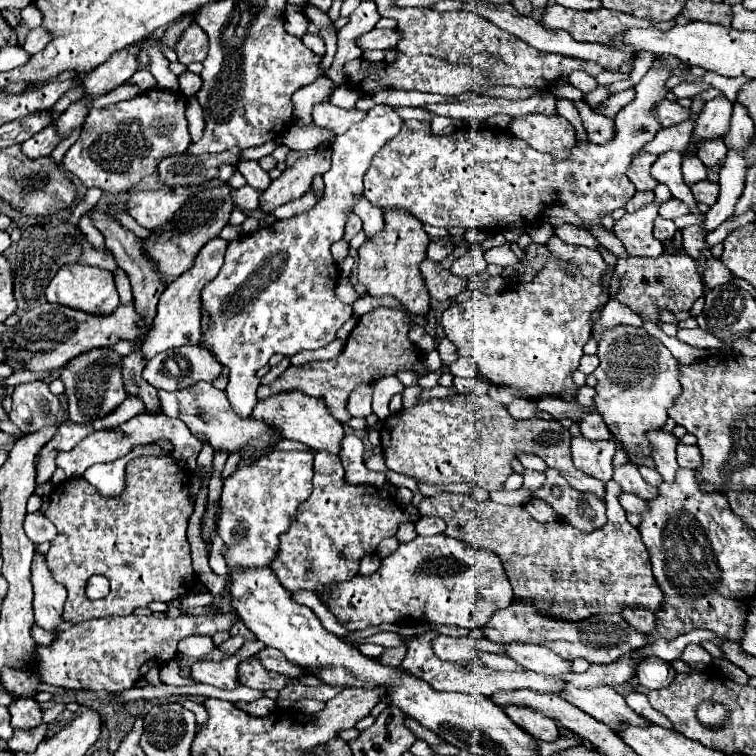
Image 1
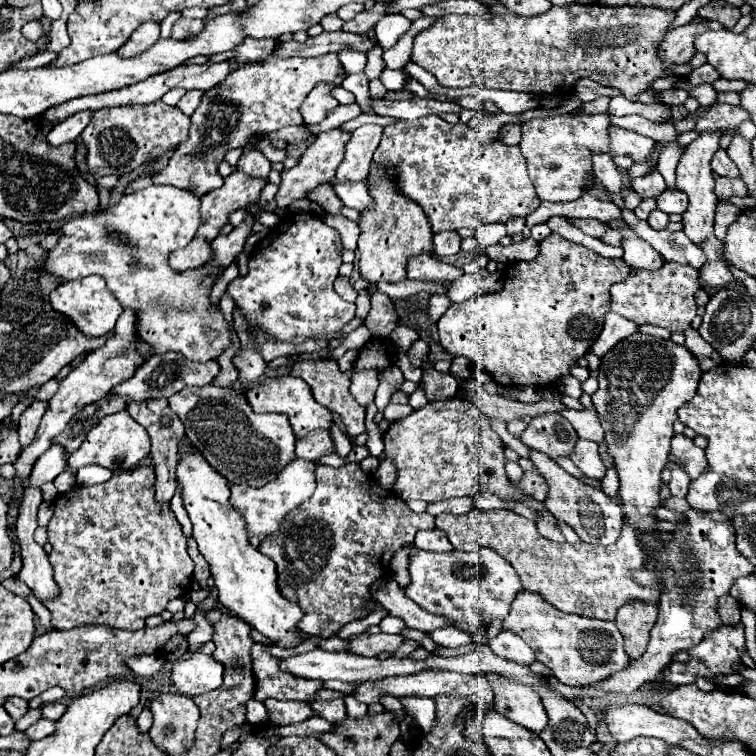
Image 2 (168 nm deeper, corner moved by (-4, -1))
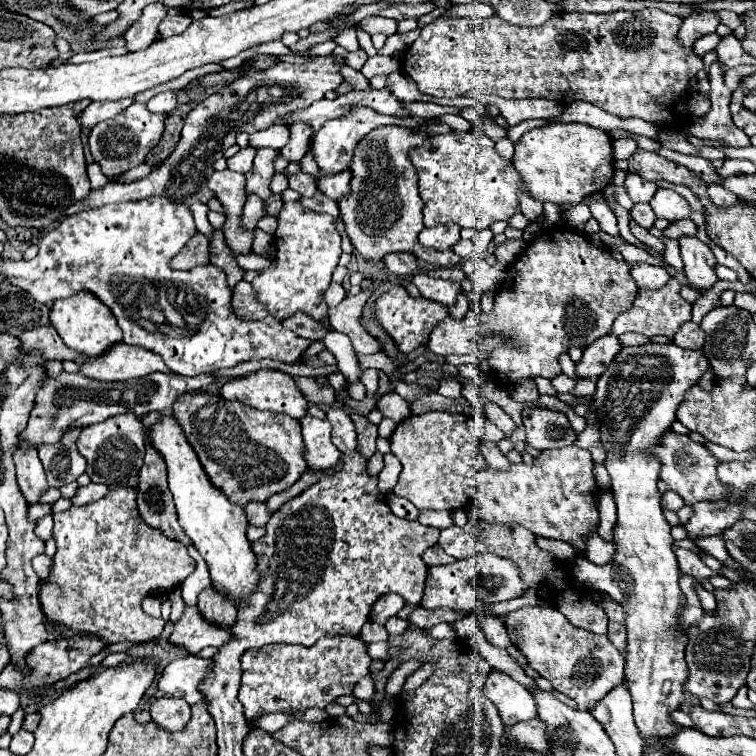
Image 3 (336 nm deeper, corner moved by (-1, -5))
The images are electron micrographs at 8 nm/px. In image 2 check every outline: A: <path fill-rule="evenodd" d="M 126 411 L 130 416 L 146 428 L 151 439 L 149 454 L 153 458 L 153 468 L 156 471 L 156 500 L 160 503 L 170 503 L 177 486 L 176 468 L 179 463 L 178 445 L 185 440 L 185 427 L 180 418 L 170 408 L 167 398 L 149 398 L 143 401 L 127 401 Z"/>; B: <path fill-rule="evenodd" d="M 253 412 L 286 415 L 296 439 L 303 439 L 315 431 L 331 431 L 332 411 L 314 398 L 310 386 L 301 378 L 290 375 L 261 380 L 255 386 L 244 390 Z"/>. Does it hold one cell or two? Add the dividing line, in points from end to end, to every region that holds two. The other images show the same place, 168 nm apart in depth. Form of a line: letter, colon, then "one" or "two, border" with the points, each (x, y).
A: one
B: one

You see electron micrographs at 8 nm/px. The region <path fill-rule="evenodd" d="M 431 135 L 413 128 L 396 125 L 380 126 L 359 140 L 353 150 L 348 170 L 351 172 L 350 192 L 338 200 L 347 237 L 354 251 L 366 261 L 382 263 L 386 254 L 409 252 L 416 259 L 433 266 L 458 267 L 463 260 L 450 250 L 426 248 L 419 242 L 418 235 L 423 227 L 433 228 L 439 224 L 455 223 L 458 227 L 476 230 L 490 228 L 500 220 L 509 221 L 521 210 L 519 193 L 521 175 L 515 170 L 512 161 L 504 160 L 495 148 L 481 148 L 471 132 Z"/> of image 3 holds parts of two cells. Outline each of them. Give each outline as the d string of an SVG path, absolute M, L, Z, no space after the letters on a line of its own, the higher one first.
M396 125L380 126L366 134L359 140L353 150L353 157L349 163L348 170L351 172L350 192L338 200L338 208L342 215L347 237L353 244L354 251L366 261L382 263L386 254L395 252L409 252L416 259L432 264L433 266L450 266L458 267L457 264L463 260L450 250L435 250L426 248L419 242L418 235L423 230L423 199L418 190L418 174L415 166L411 163L410 153L416 146L424 144L431 134L413 130L413 128Z
M452 131L443 135L431 135L424 144L416 146L410 153L411 163L418 174L418 190L424 203L423 223L427 228L455 223L458 227L473 229L479 233L483 229L490 228L495 222L509 221L511 216L521 210L518 198L522 192L521 175L515 170L512 161L501 158L495 148L481 148L471 132L457 133Z

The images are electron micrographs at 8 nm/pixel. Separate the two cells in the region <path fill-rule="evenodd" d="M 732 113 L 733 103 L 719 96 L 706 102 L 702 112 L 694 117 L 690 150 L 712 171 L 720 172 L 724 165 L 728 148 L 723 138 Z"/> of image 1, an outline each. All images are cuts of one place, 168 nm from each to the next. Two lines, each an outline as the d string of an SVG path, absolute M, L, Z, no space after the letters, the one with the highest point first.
M725 96L706 102L702 112L694 117L690 150L696 149L700 142L724 138L724 134L729 129L732 113L733 103Z
M723 138L700 142L694 149L695 155L708 169L720 172L724 165L728 148Z

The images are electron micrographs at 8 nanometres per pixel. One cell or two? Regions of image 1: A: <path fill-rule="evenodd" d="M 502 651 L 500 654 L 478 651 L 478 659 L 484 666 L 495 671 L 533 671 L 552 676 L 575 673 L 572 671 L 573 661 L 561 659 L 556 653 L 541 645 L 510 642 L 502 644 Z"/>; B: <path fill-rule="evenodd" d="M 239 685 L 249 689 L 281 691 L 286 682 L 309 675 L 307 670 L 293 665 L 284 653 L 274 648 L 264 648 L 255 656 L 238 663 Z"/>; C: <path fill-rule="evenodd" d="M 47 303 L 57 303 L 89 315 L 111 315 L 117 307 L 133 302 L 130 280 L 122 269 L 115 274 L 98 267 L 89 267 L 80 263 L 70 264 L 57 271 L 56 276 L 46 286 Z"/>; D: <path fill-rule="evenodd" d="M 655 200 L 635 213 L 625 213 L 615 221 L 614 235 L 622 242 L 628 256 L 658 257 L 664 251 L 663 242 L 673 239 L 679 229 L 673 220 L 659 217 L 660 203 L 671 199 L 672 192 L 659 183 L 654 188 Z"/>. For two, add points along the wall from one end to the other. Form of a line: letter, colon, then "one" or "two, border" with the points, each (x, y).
A: two, border (503, 654), (507, 654), (527, 670)
B: two, border (255, 655), (269, 670), (284, 674), (291, 679)
C: two, border (115, 274), (114, 285), (121, 303)
D: two, border (658, 215), (654, 219), (652, 234), (662, 242)

